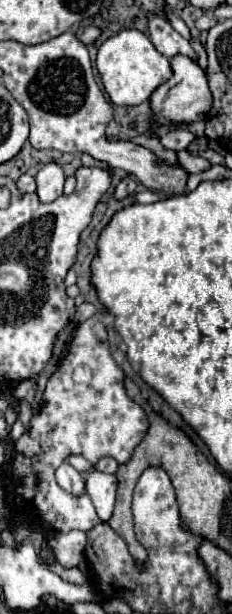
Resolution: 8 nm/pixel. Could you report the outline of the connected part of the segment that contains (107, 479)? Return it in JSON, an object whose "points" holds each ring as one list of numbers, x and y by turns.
{"points":[[96,468,88,470,86,492,92,498,96,514,102,522,106,522,112,516,116,488,118,488,118,478,114,474,106,474,106,472,100,472]]}

